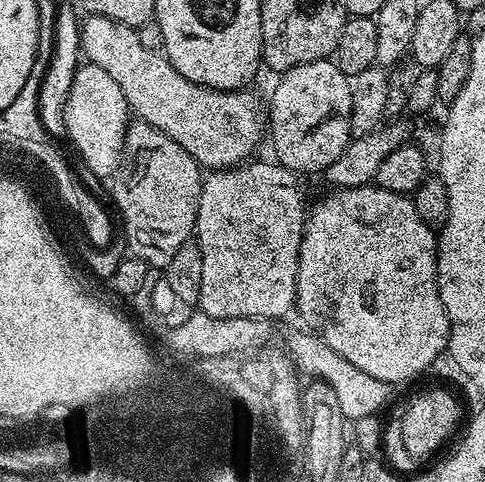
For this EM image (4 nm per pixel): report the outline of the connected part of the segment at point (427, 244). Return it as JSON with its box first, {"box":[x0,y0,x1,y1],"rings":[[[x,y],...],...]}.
{"box":[296,185,449,385],"rings":[[[376,185],[368,187],[343,187],[330,190],[330,195],[325,195],[317,204],[312,204],[305,221],[305,236],[299,249],[299,269],[297,270],[297,302],[296,314],[301,314],[301,319],[308,330],[321,336],[321,340],[339,357],[347,357],[355,369],[363,369],[371,377],[379,377],[379,381],[390,385],[405,383],[416,375],[421,375],[440,355],[446,354],[449,346],[449,318],[443,309],[443,301],[439,297],[437,288],[437,235],[434,228],[427,225],[419,217],[419,209],[415,209],[409,195],[400,195]]]}

